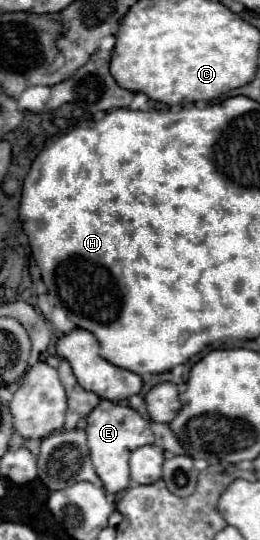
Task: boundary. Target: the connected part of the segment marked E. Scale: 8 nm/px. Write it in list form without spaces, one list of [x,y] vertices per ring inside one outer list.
[[[102,400],[88,414],[86,434],[88,434],[90,458],[92,458],[92,464],[96,468],[96,474],[100,476],[100,480],[104,484],[104,490],[110,492],[110,494],[118,494],[118,492],[126,490],[128,484],[130,484],[130,474],[128,474],[128,458],[130,458],[130,452],[136,450],[136,448],[140,448],[140,446],[154,444],[154,434],[150,430],[150,422],[144,420],[130,406]]]

